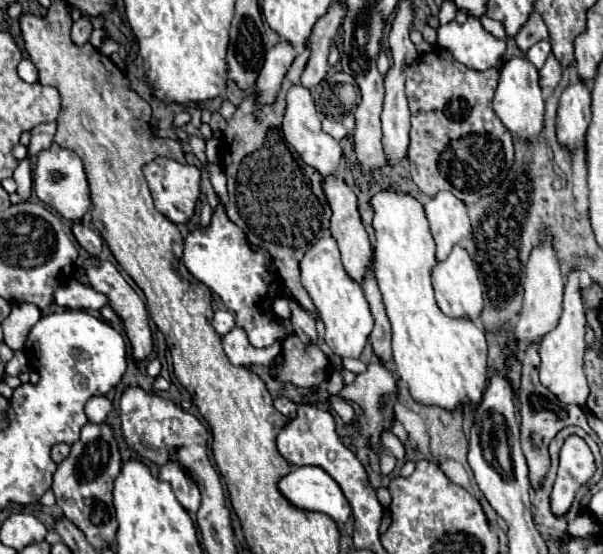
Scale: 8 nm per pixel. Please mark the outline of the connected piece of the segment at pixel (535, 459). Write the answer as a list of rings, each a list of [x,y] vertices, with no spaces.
[[[531,343],[523,357],[521,357],[521,383],[517,391],[517,409],[521,415],[521,445],[525,445],[525,457],[529,465],[529,481],[531,489],[539,489],[549,473],[549,443],[555,439],[557,431],[561,431],[567,425],[577,425],[577,427],[587,427],[587,417],[577,405],[565,405],[561,403],[549,389],[545,389],[539,381],[539,353],[537,353],[537,343]]]

